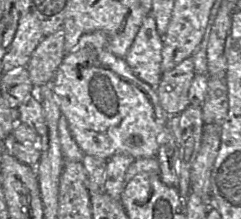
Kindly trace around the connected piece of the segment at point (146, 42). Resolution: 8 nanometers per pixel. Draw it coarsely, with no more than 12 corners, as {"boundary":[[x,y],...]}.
{"boundary":[[147,16],[124,60],[143,82],[162,79],[163,37]]}

